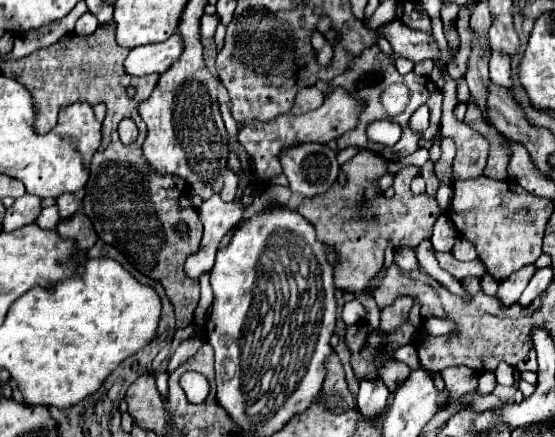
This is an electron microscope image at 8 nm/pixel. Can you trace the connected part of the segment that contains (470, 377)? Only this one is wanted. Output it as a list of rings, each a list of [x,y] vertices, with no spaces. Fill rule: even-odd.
[[[448,367],[442,371],[442,379],[452,391],[452,399],[462,397],[468,391],[474,391],[478,385],[478,373],[470,367]]]

